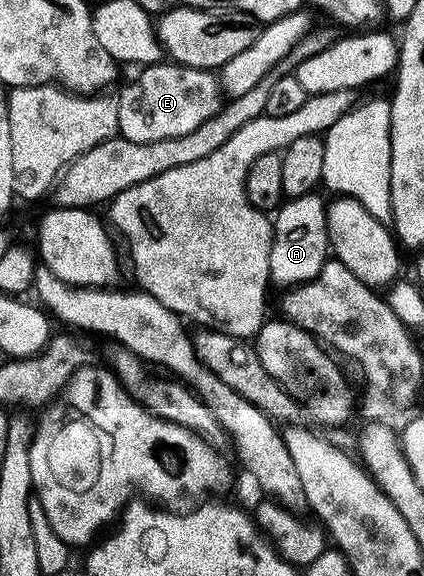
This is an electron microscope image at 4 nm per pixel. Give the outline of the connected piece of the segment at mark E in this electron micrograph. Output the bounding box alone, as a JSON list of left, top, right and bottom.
[117,62,224,142]

